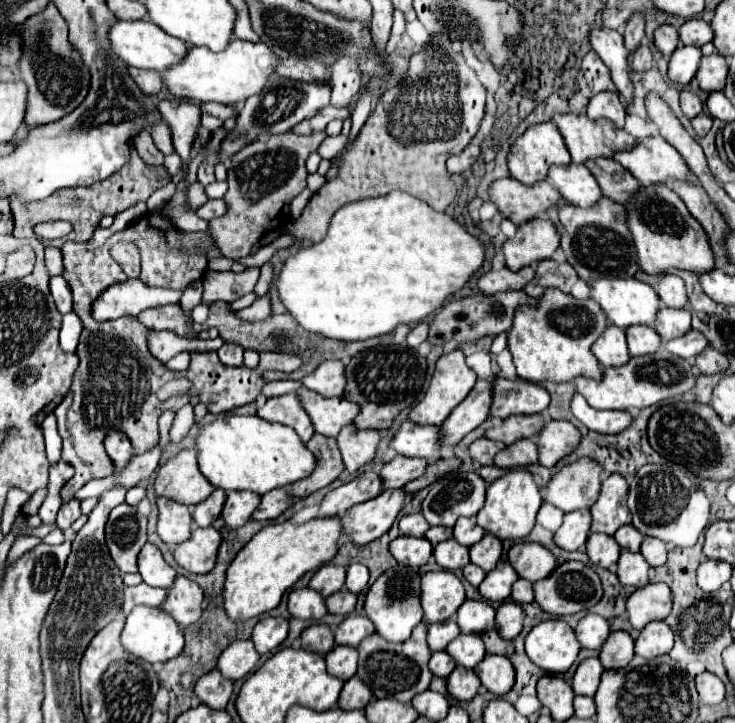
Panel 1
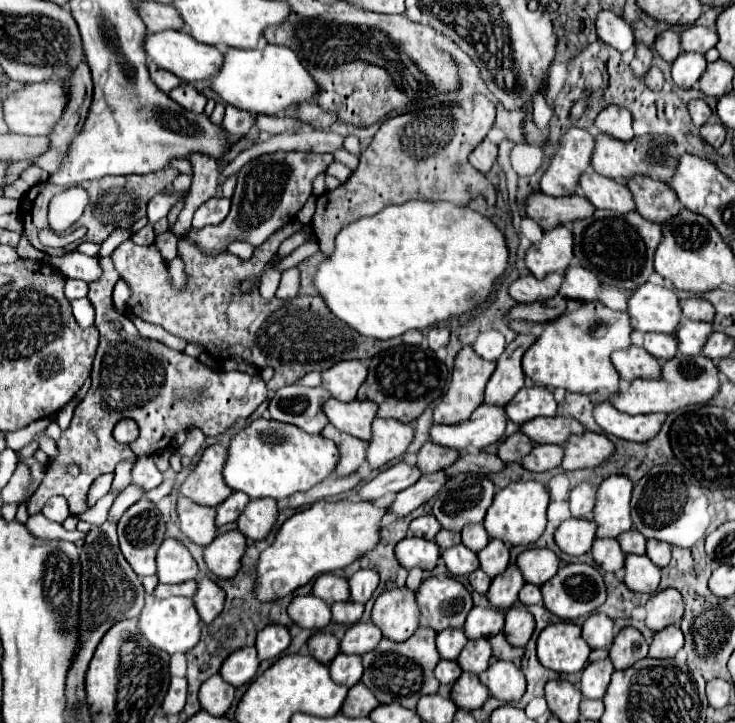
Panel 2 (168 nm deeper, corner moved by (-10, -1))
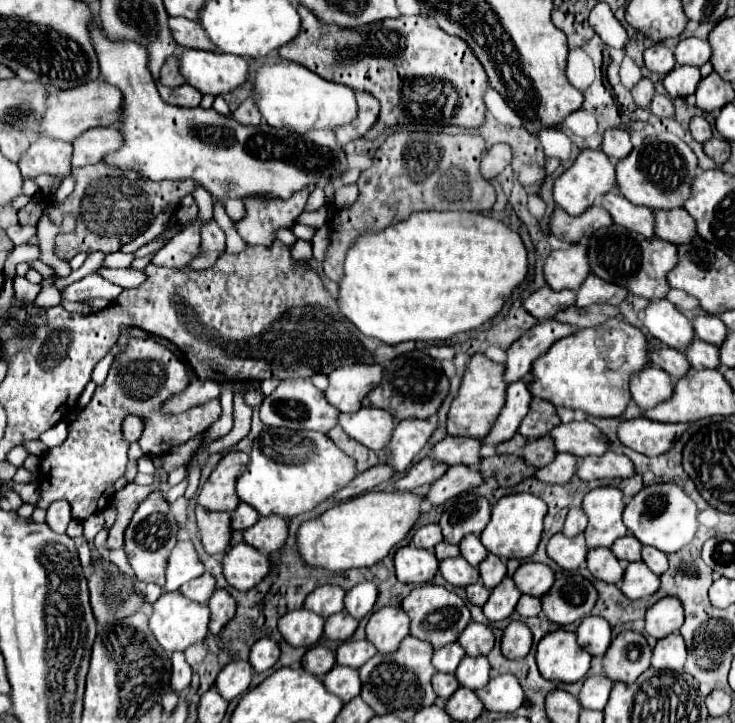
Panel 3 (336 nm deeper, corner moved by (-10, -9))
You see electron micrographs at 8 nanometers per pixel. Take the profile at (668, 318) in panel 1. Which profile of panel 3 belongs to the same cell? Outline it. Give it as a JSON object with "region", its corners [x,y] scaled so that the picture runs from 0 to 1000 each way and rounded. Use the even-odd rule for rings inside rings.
{"region":[[[946,469],[935,483],[935,497],[943,513],[978,510],[978,480],[967,474],[956,474],[954,469]]]}

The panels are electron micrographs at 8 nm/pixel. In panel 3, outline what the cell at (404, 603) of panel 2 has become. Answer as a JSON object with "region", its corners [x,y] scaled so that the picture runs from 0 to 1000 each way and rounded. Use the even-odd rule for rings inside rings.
{"region":[[[521,840],[505,851],[497,876],[516,903],[535,903],[548,881],[556,878],[556,853],[546,840]]]}

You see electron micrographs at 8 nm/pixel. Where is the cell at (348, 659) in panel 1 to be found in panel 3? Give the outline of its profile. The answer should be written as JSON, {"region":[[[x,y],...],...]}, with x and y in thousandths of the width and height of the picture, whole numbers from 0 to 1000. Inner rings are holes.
{"region":[[[456,920],[442,936],[439,936],[439,947],[448,959],[459,961],[467,972],[478,970],[480,964],[488,961],[491,956],[491,942],[488,942],[488,931],[486,925],[478,923],[461,923]]]}

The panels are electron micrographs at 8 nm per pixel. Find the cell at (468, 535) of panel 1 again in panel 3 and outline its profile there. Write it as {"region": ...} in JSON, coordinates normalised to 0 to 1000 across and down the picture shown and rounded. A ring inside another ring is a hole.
{"region":[[[633,740],[633,746],[624,751],[624,759],[627,759],[627,770],[633,770],[635,779],[644,784],[652,784],[652,779],[663,770],[663,759],[646,740]]]}

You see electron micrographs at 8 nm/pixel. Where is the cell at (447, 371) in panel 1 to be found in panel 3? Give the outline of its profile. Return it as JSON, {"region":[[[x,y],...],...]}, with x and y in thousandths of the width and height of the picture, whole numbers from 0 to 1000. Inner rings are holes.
{"region":[[[646,488],[630,519],[624,546],[616,552],[611,566],[608,599],[627,604],[657,604],[668,596],[673,574],[684,566],[684,552],[690,549],[690,530],[684,530],[684,505],[663,497],[657,488]]]}

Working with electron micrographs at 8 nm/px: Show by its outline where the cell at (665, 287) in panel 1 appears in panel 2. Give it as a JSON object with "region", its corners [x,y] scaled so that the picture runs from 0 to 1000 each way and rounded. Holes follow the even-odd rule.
{"region":[[[935,411],[927,416],[927,430],[932,438],[937,441],[948,441],[948,444],[970,444],[973,427],[967,419],[962,419],[962,414],[956,411]]]}

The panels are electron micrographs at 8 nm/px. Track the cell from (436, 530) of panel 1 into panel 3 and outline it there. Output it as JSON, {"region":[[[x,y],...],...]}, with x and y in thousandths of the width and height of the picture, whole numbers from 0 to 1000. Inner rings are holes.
{"region":[[[603,748],[603,751],[597,751],[597,754],[592,757],[592,768],[595,768],[597,776],[603,776],[603,773],[608,773],[608,770],[622,770],[622,768],[624,768],[624,757]]]}

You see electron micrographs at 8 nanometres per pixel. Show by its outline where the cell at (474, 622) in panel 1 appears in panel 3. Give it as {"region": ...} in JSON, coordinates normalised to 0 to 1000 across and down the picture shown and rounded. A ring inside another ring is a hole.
{"region":[[[641,859],[641,862],[633,867],[633,873],[624,878],[622,889],[630,895],[630,900],[633,900],[638,909],[652,909],[652,906],[663,906],[663,903],[671,898],[673,881],[671,881],[668,867]]]}

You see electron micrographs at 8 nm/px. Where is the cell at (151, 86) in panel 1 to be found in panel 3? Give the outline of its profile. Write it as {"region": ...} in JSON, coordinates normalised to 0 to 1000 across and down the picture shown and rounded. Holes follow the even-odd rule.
{"region":[[[233,76],[222,95],[219,95],[219,115],[230,118],[230,120],[241,120],[241,118],[249,118],[249,104],[244,104],[244,90],[238,90],[238,79]]]}

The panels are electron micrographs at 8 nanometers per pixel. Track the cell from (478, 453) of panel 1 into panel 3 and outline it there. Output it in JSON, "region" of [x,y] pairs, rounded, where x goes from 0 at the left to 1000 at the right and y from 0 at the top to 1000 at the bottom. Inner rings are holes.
{"region":[[[741,602],[731,610],[720,610],[714,615],[714,638],[720,643],[728,643],[728,646],[741,646],[744,640],[750,640],[755,635],[758,624],[755,624],[755,613],[750,613],[750,604]]]}

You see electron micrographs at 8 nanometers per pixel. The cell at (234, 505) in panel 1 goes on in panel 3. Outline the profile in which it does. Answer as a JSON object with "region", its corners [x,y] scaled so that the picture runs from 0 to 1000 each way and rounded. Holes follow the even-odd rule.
{"region":[[[377,712],[352,715],[352,721],[344,729],[333,732],[333,751],[339,751],[352,762],[366,762],[363,768],[369,768],[388,754],[390,737],[393,737],[393,729],[388,718]]]}

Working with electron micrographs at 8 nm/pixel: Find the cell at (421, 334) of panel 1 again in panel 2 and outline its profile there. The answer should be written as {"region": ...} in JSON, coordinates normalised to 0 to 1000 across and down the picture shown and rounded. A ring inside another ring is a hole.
{"region":[[[589,452],[581,461],[581,472],[584,472],[584,480],[592,485],[592,483],[597,483],[597,480],[611,474],[611,458],[605,452]]]}

